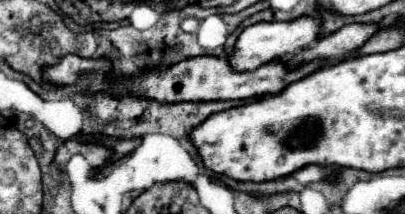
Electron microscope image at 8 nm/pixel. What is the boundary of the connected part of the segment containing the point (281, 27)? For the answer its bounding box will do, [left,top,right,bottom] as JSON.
[227,17,321,71]

